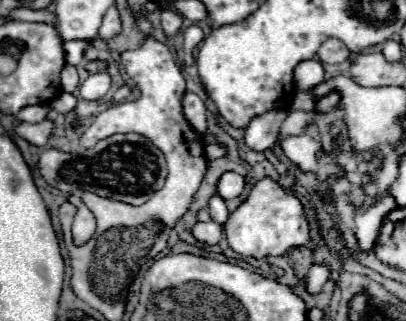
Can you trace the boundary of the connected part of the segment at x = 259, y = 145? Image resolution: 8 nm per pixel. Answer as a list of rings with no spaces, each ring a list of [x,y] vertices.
[[[270,110],[262,116],[250,120],[245,128],[244,142],[256,152],[264,152],[274,148],[280,136],[282,120],[288,116],[288,110]]]

